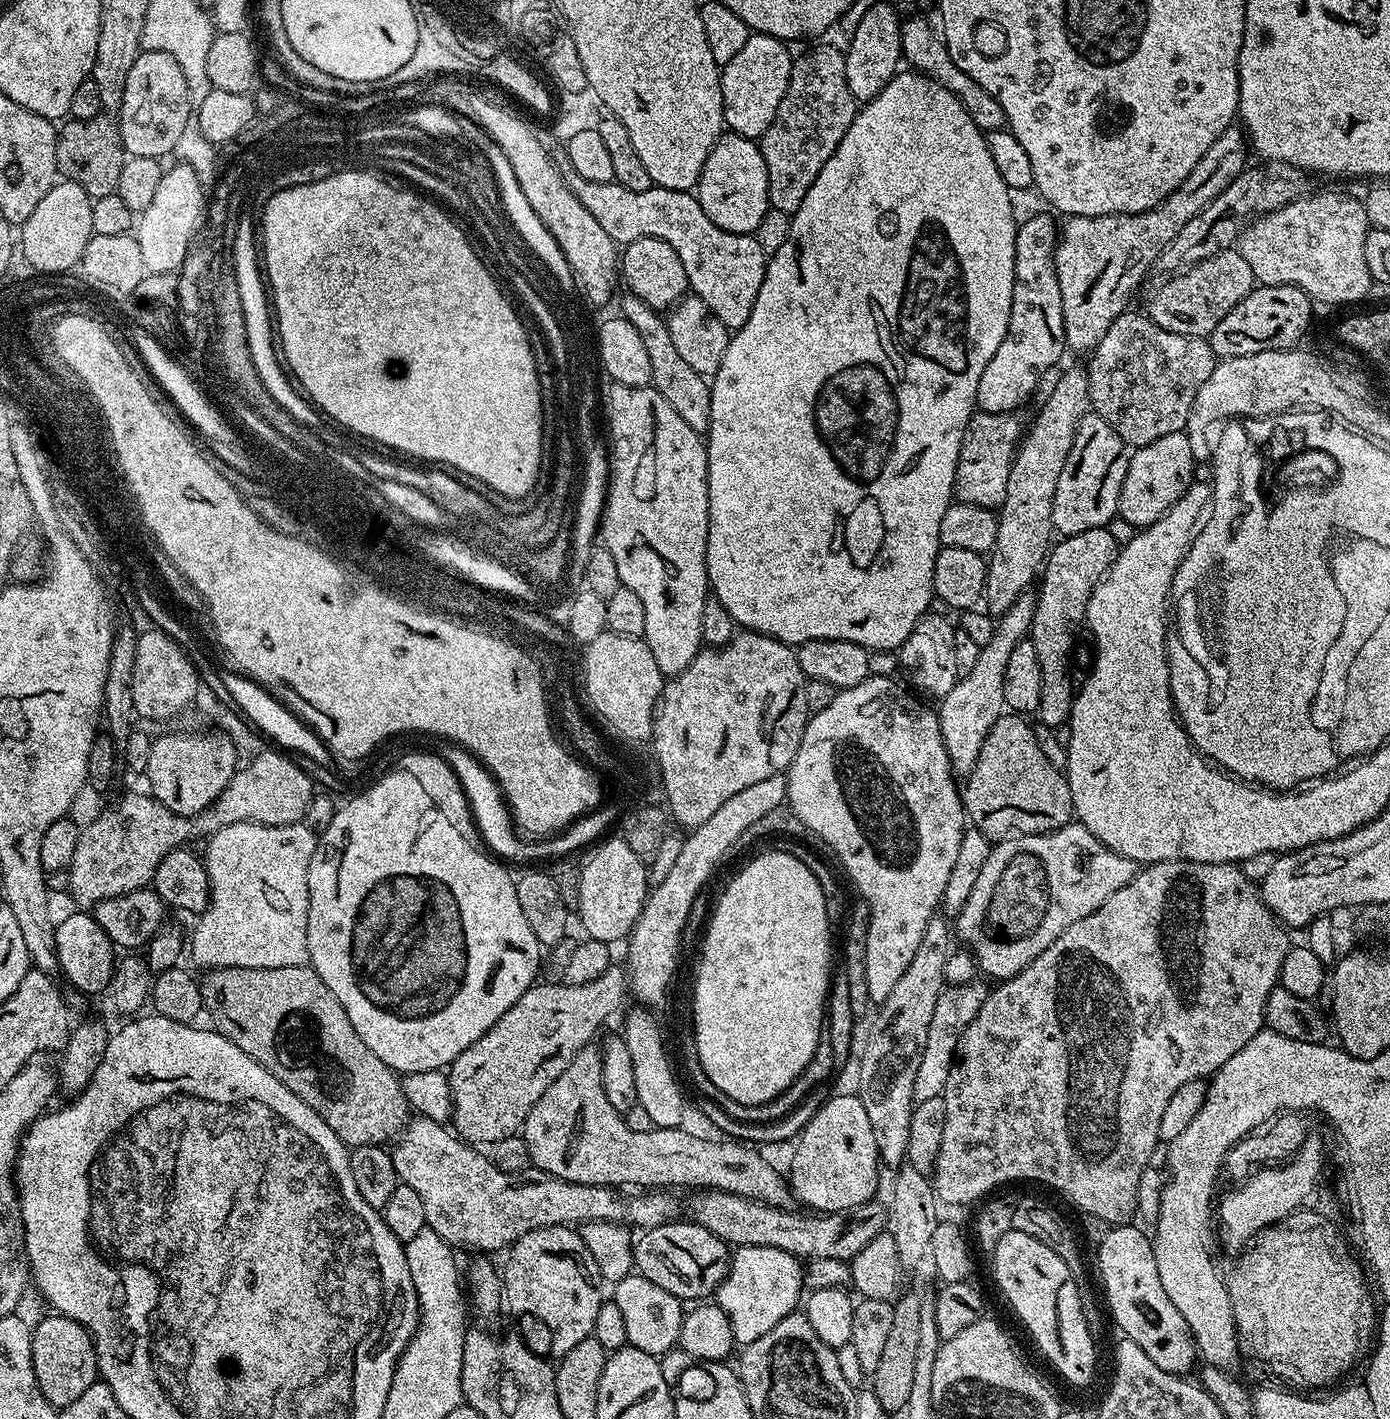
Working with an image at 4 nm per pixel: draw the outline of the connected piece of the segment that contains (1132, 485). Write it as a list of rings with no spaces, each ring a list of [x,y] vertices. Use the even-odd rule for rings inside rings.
[[[1187,431],[1174,434],[1162,434],[1158,442],[1150,442],[1146,446],[1135,449],[1129,455],[1126,478],[1122,482],[1122,494],[1118,498],[1119,519],[1130,522],[1137,530],[1149,528],[1182,494],[1194,483],[1190,438]]]

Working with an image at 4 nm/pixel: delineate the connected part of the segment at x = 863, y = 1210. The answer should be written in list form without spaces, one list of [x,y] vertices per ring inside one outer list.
[[[716,1188],[696,1190],[691,1193],[692,1201],[688,1204],[688,1212],[695,1223],[706,1226],[718,1239],[729,1246],[774,1246],[778,1250],[786,1250],[786,1254],[796,1257],[801,1262],[814,1258],[838,1258],[851,1262],[860,1250],[871,1239],[886,1228],[886,1208],[883,1203],[869,1202],[851,1208],[845,1212],[830,1212],[827,1214],[804,1214],[802,1216],[792,1208],[776,1208],[772,1204],[763,1204],[761,1200],[751,1200],[733,1192],[719,1192]]]

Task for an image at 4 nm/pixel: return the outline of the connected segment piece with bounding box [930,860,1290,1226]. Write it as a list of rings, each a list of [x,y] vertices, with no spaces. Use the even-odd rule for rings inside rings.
[[[1163,860],[1157,864],[1141,867],[1137,871],[1136,877],[1126,886],[1122,886],[1122,890],[1118,890],[1118,894],[1106,898],[1106,902],[1102,902],[1102,906],[1098,906],[1098,910],[1094,910],[1094,914],[1082,918],[1082,922],[1074,922],[1074,926],[1070,926],[1070,930],[1066,930],[1058,938],[1054,938],[1054,942],[1050,942],[1050,946],[1046,946],[1046,950],[1042,950],[1042,954],[1038,954],[1038,958],[1034,958],[1034,962],[1030,962],[1030,966],[1023,968],[1017,976],[997,983],[996,988],[993,987],[989,991],[986,1002],[982,1006],[982,1010],[978,1010],[974,1022],[970,1022],[970,1026],[966,1026],[966,1030],[961,1034],[956,1047],[956,1057],[950,1066],[950,1078],[946,1078],[946,1086],[944,1087],[946,1130],[942,1130],[942,1150],[939,1151],[936,1167],[930,1176],[937,1197],[943,1203],[945,1200],[948,1204],[972,1204],[975,1200],[981,1199],[980,1201],[983,1201],[985,1199],[983,1196],[987,1192],[994,1191],[999,1184],[1008,1184],[1011,1180],[1037,1180],[1038,1183],[1049,1184],[1054,1191],[1061,1192],[1074,1207],[1081,1208],[1086,1215],[1093,1216],[1096,1220],[1105,1220],[1105,1225],[1115,1226],[1129,1223],[1133,1219],[1132,1215],[1136,1212],[1136,1199],[1140,1196],[1140,1179],[1143,1178],[1144,1171],[1147,1170],[1148,1163],[1151,1162],[1152,1155],[1156,1152],[1156,1144],[1161,1143],[1160,1127],[1162,1126],[1162,1114],[1166,1114],[1166,1105],[1170,1103],[1170,1098],[1174,1098],[1178,1086],[1186,1086],[1186,1082],[1191,1080],[1204,1080],[1215,1076],[1222,1066],[1226,1066],[1226,1062],[1230,1062],[1230,1058],[1234,1058],[1234,1054],[1238,1054],[1238,1050],[1242,1050],[1242,1046],[1246,1046],[1246,1042],[1250,1042],[1250,1038],[1257,1036],[1265,1027],[1266,998],[1270,998],[1270,994],[1280,983],[1282,962],[1286,962],[1286,954],[1290,947],[1288,935],[1290,935],[1289,929],[1281,924],[1280,919],[1265,906],[1263,898],[1260,897],[1259,887],[1250,878],[1246,878],[1246,874],[1242,874],[1239,864],[1203,864],[1189,860]]]

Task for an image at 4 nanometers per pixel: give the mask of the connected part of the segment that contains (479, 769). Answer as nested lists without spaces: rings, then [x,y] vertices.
[[[448,746],[448,749],[443,749],[442,755],[467,795],[469,808],[472,810],[473,819],[481,833],[481,839],[497,857],[510,860],[532,860],[528,862],[540,862],[536,860],[542,858],[548,858],[547,860],[562,858],[571,855],[570,852],[588,845],[604,830],[609,831],[615,821],[621,817],[621,807],[614,802],[608,802],[569,824],[562,833],[539,839],[536,846],[524,844],[516,836],[518,834],[514,829],[511,811],[503,798],[498,783],[493,779],[489,770],[475,756],[459,746]]]

